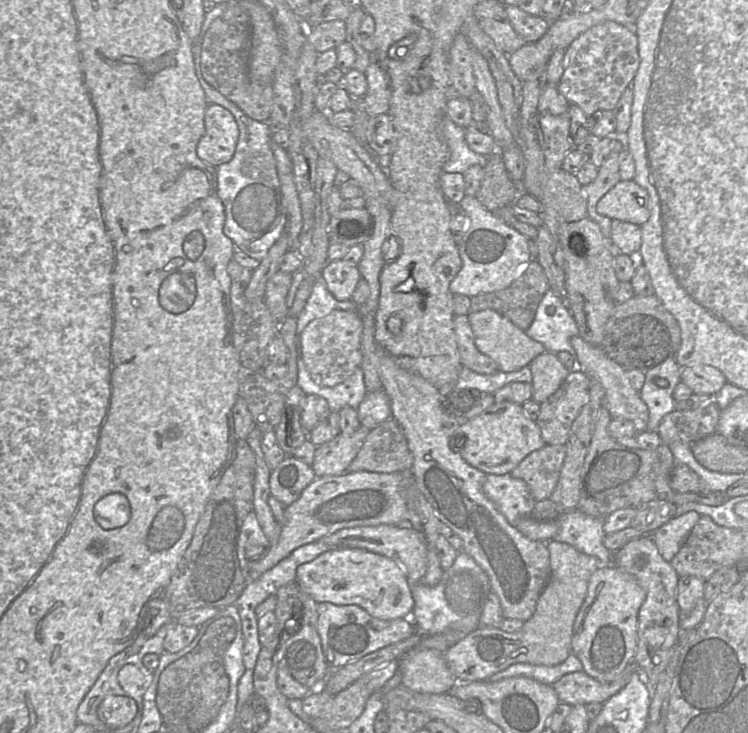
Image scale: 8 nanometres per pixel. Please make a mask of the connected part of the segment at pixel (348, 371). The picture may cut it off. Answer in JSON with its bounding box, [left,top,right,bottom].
[301,310,363,387]

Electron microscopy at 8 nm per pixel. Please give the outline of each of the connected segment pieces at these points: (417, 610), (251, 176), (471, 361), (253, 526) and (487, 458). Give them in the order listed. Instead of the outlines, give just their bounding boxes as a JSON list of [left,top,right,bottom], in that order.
[[410,551,492,636],[195,62,287,262],[454,315,498,375],[240,511,271,567],[454,401,546,474]]

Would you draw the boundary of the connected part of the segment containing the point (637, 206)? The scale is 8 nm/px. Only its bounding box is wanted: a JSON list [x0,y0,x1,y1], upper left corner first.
[597,180,650,225]

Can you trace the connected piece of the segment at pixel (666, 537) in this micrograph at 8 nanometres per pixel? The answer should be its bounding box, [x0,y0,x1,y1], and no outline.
[651,511,700,562]

